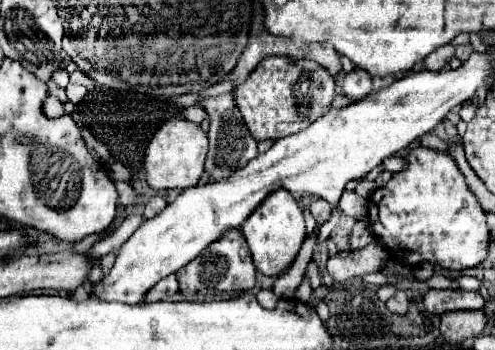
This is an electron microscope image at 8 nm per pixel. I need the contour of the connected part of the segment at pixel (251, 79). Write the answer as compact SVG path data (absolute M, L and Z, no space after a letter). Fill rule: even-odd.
M265 57L257 69L235 89L237 107L257 141L279 139L309 127L317 117L325 115L335 95L335 79L331 73L311 59Z

